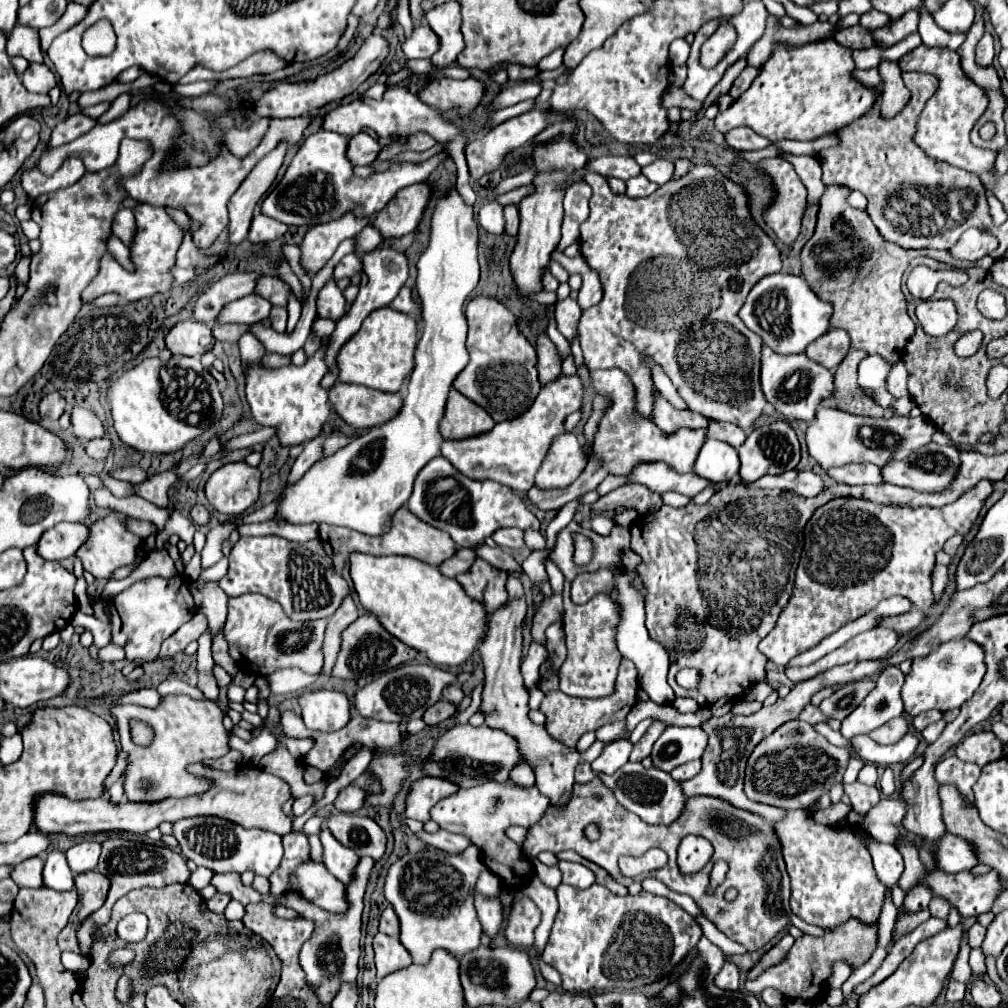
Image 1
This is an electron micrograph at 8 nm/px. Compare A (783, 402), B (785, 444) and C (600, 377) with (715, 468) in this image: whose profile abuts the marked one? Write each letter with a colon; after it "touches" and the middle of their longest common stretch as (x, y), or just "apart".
A: apart
B: touches (739, 460)
C: touches (698, 453)

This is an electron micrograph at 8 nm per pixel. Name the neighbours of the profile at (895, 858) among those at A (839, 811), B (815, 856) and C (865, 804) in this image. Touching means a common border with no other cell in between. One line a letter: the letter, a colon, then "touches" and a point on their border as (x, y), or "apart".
A: apart
B: touches (871, 860)
C: apart

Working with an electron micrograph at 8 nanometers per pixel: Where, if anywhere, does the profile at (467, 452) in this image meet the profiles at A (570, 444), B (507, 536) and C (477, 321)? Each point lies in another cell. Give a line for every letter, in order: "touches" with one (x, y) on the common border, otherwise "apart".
A: touches (546, 456)
B: apart
C: touches (524, 412)

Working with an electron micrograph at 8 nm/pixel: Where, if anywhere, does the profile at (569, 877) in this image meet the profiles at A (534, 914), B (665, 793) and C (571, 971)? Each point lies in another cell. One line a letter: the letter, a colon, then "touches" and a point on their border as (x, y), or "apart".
A: apart
B: apart
C: touches (577, 886)

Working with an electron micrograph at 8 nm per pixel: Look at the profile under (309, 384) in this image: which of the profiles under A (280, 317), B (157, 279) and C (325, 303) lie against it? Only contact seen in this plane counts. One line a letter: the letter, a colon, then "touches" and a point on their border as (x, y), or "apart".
A: apart
B: apart
C: apart

